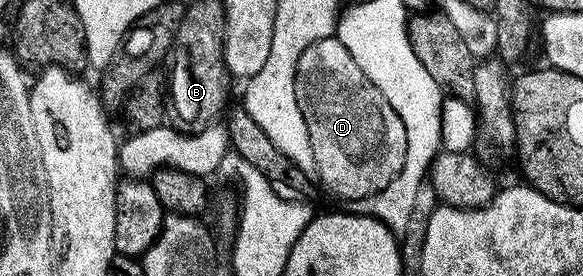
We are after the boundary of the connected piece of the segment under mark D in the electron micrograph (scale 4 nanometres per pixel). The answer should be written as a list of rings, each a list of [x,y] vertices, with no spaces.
[[[336,35],[315,41],[306,47],[306,51],[302,51],[302,59],[298,59],[296,68],[294,91],[298,111],[302,111],[302,119],[306,119],[306,131],[310,131],[310,147],[314,147],[315,176],[319,184],[324,184],[334,196],[341,197],[344,203],[372,196],[388,187],[390,181],[402,171],[406,162],[406,127],[398,112],[363,74],[362,68],[358,67]]]

